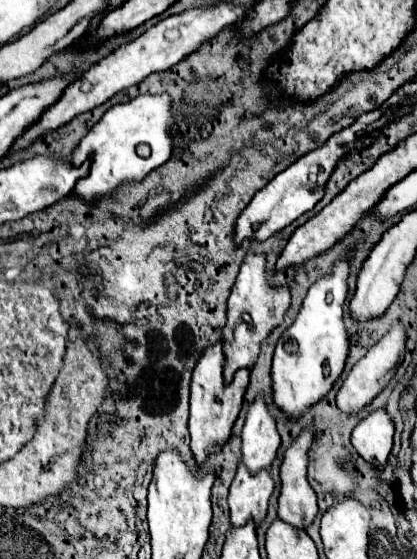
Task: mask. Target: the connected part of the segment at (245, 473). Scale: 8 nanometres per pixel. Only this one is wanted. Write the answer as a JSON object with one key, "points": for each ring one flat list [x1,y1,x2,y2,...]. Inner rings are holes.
{"points":[[242,459,238,461,238,473,230,485,228,505,232,525,244,525,248,519,254,519,260,525,268,511,268,499,274,491,274,479,268,469,260,469,252,475]]}

